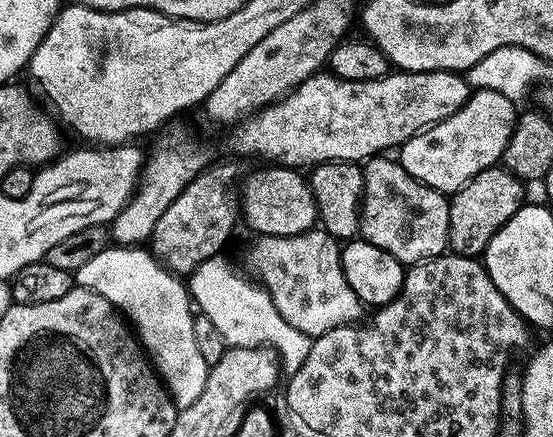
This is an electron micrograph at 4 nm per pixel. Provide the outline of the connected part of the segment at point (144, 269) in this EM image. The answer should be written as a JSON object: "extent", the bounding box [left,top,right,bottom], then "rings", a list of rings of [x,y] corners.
{"extent":[73,245,209,408],"rings":[[[111,245],[105,247],[96,257],[91,257],[80,270],[73,272],[74,282],[77,286],[88,289],[92,293],[100,293],[128,320],[137,340],[142,344],[153,368],[158,373],[166,390],[169,391],[174,404],[181,408],[192,405],[200,393],[204,393],[204,381],[208,381],[209,365],[200,354],[196,345],[192,325],[194,324],[195,308],[187,284],[173,271],[163,267],[145,246],[119,247]]]}

